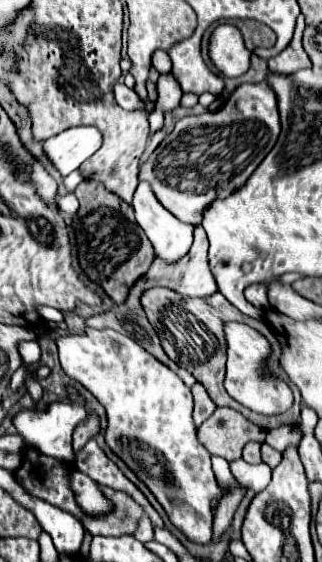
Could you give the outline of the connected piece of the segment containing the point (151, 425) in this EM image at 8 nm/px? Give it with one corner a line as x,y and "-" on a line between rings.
87,329
85,335
63,335
57,341
59,361
63,371
87,387
107,411
107,445
131,467
131,471
153,491
171,523
195,543
211,541
213,513
211,499
221,497
221,489
211,469
211,453
199,443
193,429
193,395
191,389
177,377
175,371
159,363
151,353
137,345
127,335
113,329

